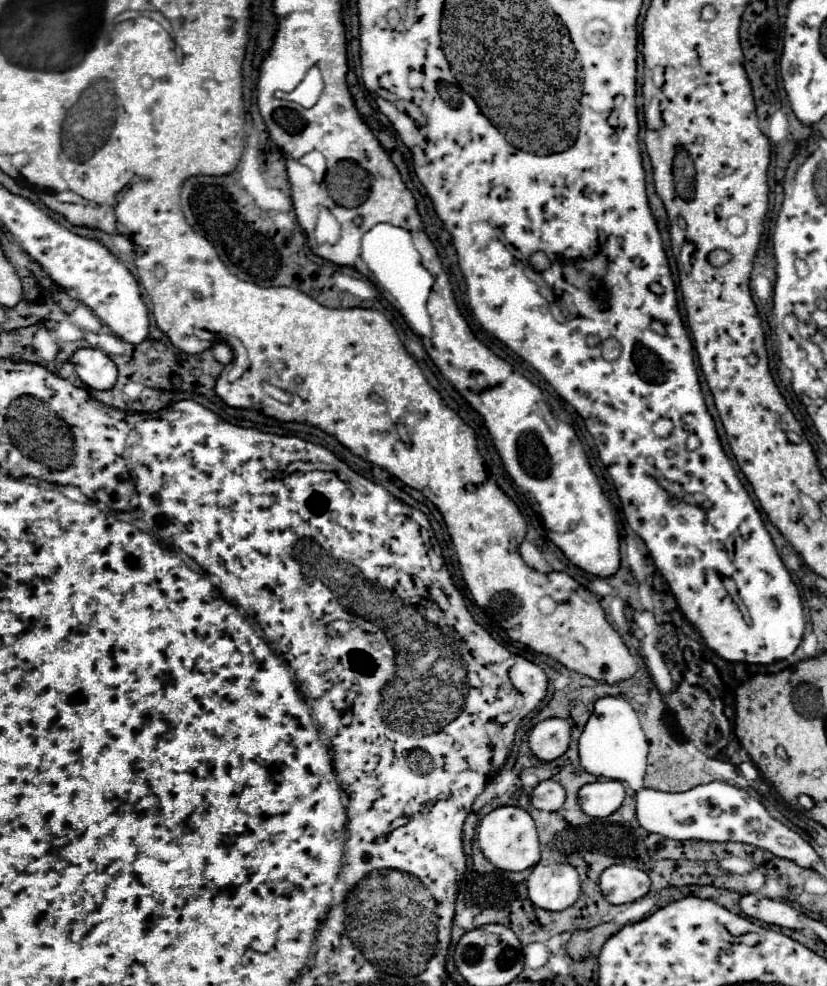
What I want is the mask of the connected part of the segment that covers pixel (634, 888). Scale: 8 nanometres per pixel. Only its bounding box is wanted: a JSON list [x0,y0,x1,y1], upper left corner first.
[600,864,650,904]

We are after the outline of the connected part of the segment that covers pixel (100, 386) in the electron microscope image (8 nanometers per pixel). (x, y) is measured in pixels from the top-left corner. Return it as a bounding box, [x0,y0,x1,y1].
[72,348,118,390]

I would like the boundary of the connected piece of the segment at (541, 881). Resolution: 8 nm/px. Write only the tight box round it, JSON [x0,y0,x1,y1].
[528,864,580,910]

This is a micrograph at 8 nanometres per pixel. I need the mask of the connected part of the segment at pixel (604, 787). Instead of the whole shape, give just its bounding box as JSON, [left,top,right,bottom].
[578,780,624,818]

